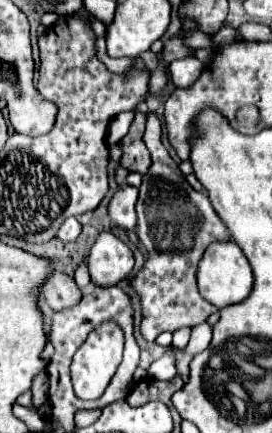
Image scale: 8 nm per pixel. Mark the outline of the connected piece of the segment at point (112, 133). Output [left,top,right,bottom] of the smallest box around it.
[107,111,133,147]

